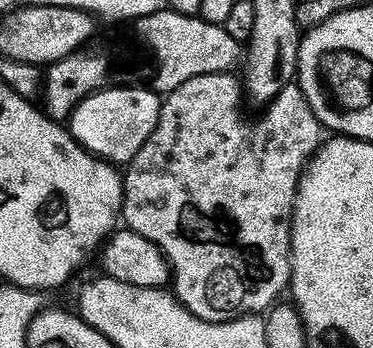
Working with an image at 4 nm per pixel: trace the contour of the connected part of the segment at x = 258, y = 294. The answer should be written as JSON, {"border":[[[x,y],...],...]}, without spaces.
{"border":[[[205,73],[201,77],[189,77],[177,89],[166,92],[165,98],[159,104],[159,117],[153,133],[141,145],[131,162],[126,164],[123,176],[123,209],[121,219],[130,230],[141,233],[141,237],[149,237],[163,250],[167,263],[171,266],[171,283],[173,294],[189,313],[209,322],[225,322],[236,319],[239,315],[253,315],[266,312],[275,306],[279,295],[288,290],[291,281],[291,234],[292,219],[295,213],[295,194],[299,191],[299,180],[302,179],[307,164],[311,162],[315,152],[321,146],[319,118],[313,113],[305,93],[298,85],[288,85],[281,93],[262,108],[260,119],[247,120],[243,112],[245,104],[245,87],[235,73]]]}

